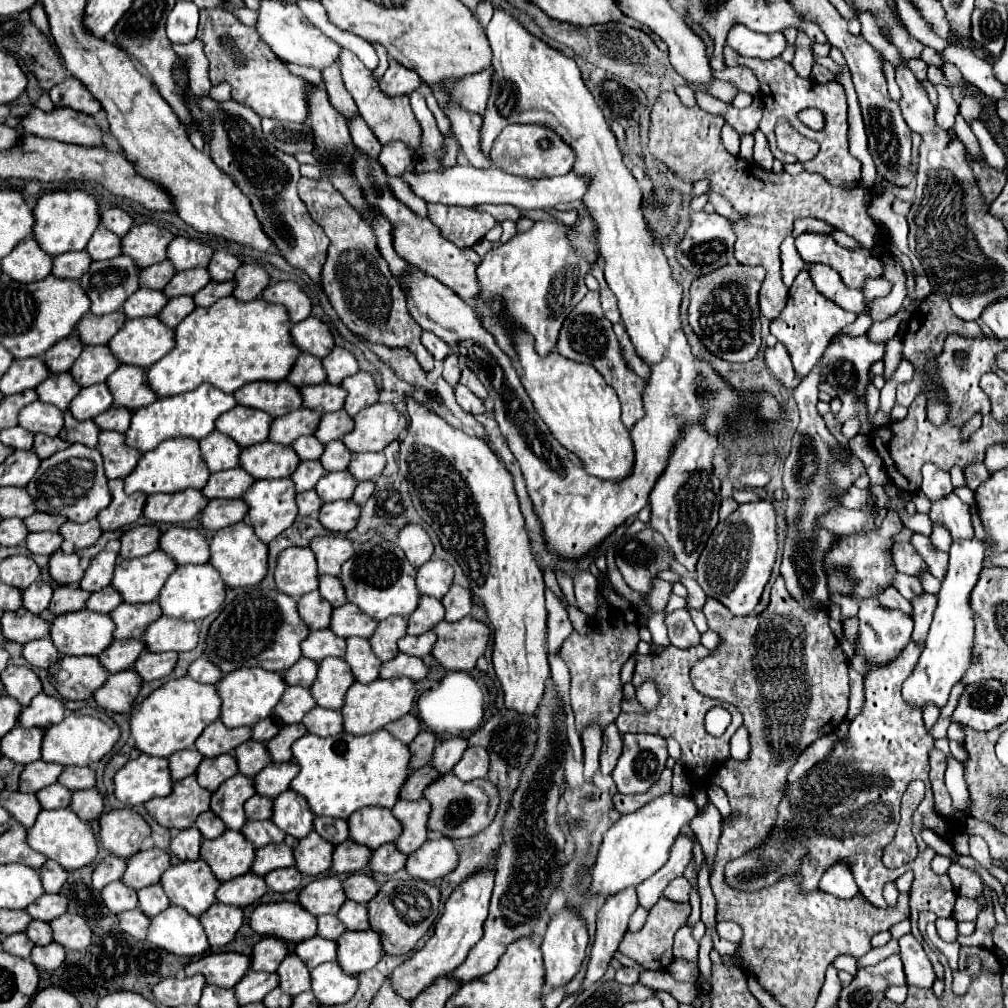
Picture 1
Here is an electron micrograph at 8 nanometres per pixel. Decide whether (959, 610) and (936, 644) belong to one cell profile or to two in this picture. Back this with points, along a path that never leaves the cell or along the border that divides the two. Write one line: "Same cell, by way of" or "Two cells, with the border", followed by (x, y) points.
Same cell, by way of (946, 627)

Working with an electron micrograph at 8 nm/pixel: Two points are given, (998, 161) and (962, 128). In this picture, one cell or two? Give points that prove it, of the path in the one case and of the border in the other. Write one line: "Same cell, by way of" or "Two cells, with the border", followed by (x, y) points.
Two cells, with the border (970, 125), (971, 130), (973, 130), (973, 134), (975, 134), (977, 140), (979, 141), (980, 147), (982, 148), (983, 154), (985, 155), (986, 162)

